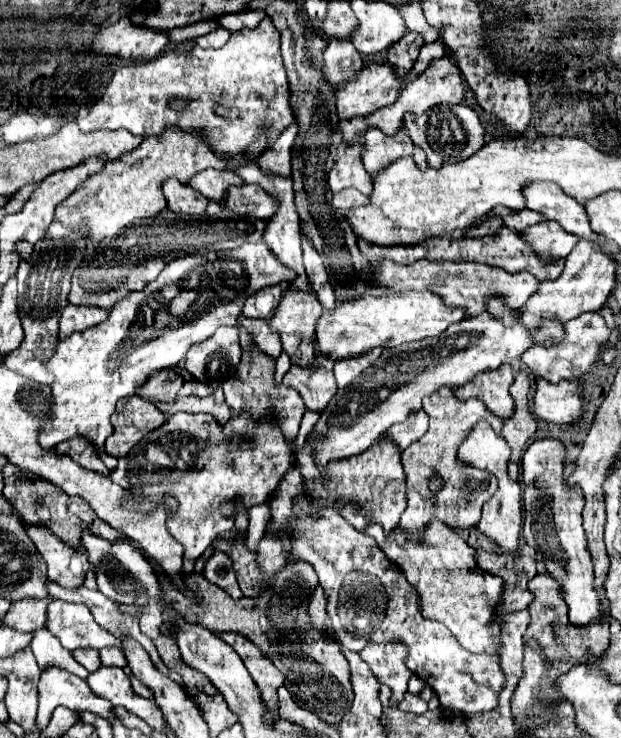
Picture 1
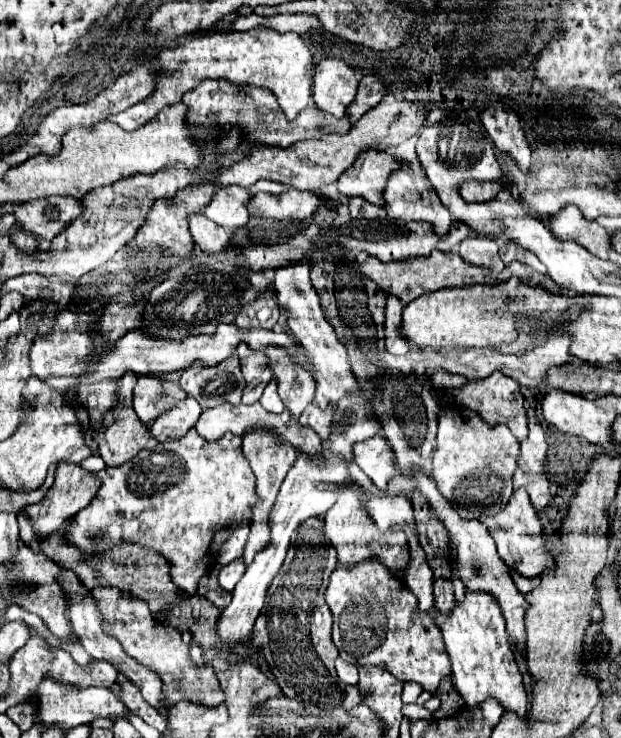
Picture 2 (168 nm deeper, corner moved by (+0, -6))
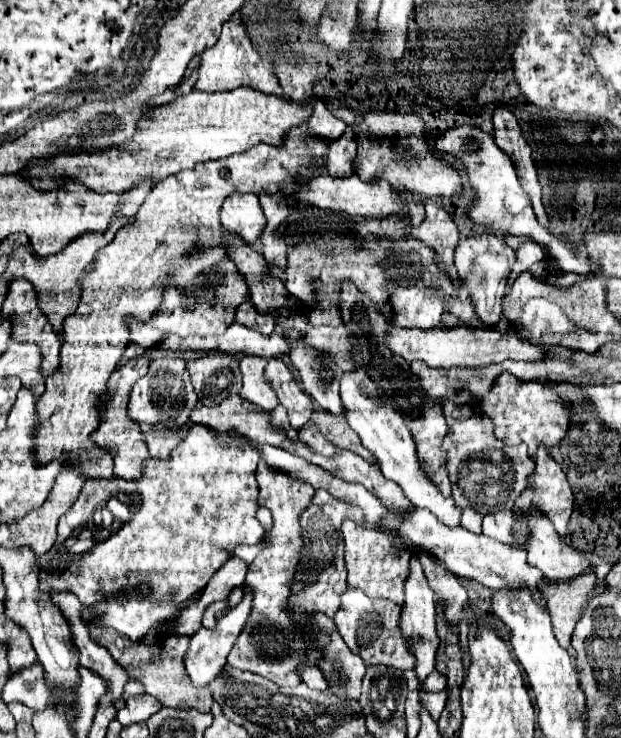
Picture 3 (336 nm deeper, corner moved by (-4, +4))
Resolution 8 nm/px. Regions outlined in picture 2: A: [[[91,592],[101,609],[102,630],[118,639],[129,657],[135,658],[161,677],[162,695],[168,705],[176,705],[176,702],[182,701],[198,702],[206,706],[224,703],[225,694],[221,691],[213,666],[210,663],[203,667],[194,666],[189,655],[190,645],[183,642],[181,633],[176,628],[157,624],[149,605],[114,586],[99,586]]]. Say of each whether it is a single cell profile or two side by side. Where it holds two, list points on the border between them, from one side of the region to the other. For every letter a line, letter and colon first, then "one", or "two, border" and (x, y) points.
A: one

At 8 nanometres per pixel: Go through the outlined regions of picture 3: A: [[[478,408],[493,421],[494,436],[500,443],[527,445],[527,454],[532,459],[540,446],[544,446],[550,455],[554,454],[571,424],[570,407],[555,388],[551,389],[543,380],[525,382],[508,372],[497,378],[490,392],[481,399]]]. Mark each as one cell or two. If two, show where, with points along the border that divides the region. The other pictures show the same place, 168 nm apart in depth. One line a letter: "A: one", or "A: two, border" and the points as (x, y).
A: one

